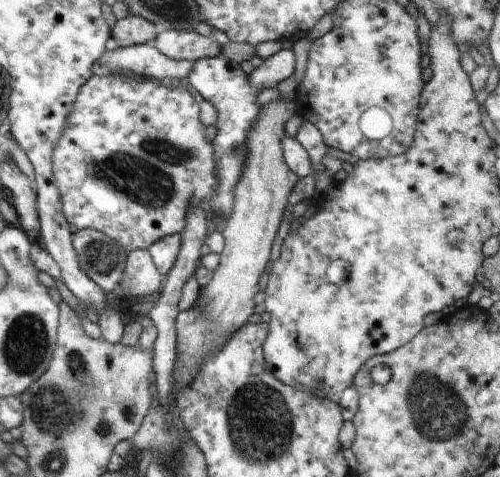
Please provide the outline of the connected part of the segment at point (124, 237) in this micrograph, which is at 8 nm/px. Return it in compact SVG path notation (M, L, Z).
M116 72L103 77L92 75L92 78L89 78L80 87L79 96L74 101L74 108L68 117L59 144L55 148L55 177L59 186L59 193L62 195L63 211L67 221L78 230L94 229L103 232L112 240L119 242L128 252L150 248L150 245L153 245L154 242L174 233L180 233L185 227L187 212L191 205L206 207L208 204L206 201L213 196L213 191L217 186L213 144L210 140L206 140L206 128L208 128L208 125L204 124L200 118L199 102L196 102L192 94L182 84L176 87L163 86L154 79L135 78L126 72Z

